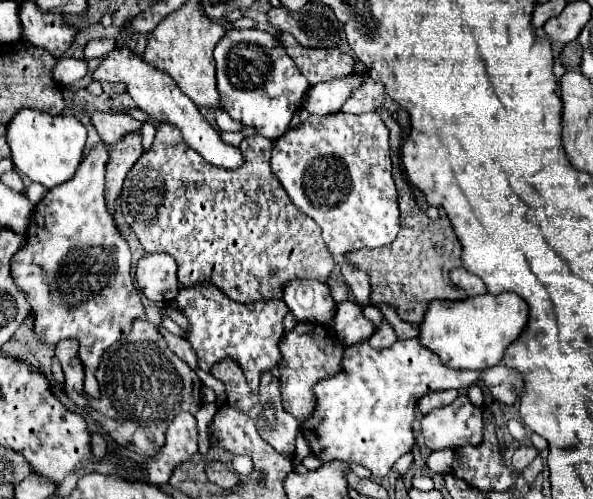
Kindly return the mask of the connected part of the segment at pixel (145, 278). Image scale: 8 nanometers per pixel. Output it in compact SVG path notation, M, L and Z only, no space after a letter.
M149 254L137 262L135 280L151 302L171 302L177 296L177 264L169 254Z

